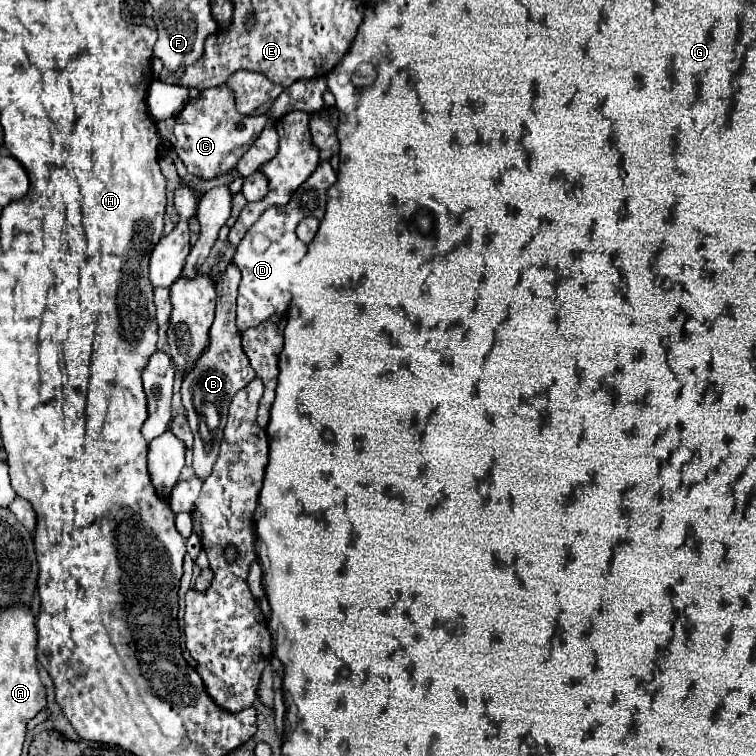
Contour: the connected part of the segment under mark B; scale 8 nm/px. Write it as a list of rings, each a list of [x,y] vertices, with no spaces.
[[[228,265],[224,279],[216,283],[218,289],[218,305],[216,305],[216,319],[210,329],[210,345],[200,355],[200,361],[182,381],[182,403],[186,407],[186,417],[190,423],[190,431],[194,435],[194,475],[202,481],[210,475],[212,465],[218,457],[218,449],[222,443],[222,431],[228,417],[228,401],[246,387],[254,377],[254,369],[248,363],[248,357],[242,351],[240,331],[236,329],[236,295],[238,295],[238,281],[240,271],[234,265]]]

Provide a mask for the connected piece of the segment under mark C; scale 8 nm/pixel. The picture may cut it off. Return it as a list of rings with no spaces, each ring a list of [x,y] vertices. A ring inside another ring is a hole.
[[[226,83],[218,87],[202,89],[200,95],[196,99],[190,99],[186,107],[176,115],[174,149],[190,175],[204,181],[212,181],[220,175],[234,171],[238,159],[250,149],[252,141],[256,141],[260,129],[264,129],[266,123],[274,123],[274,121],[268,119],[266,115],[246,117],[238,113],[234,107],[232,89]]]

